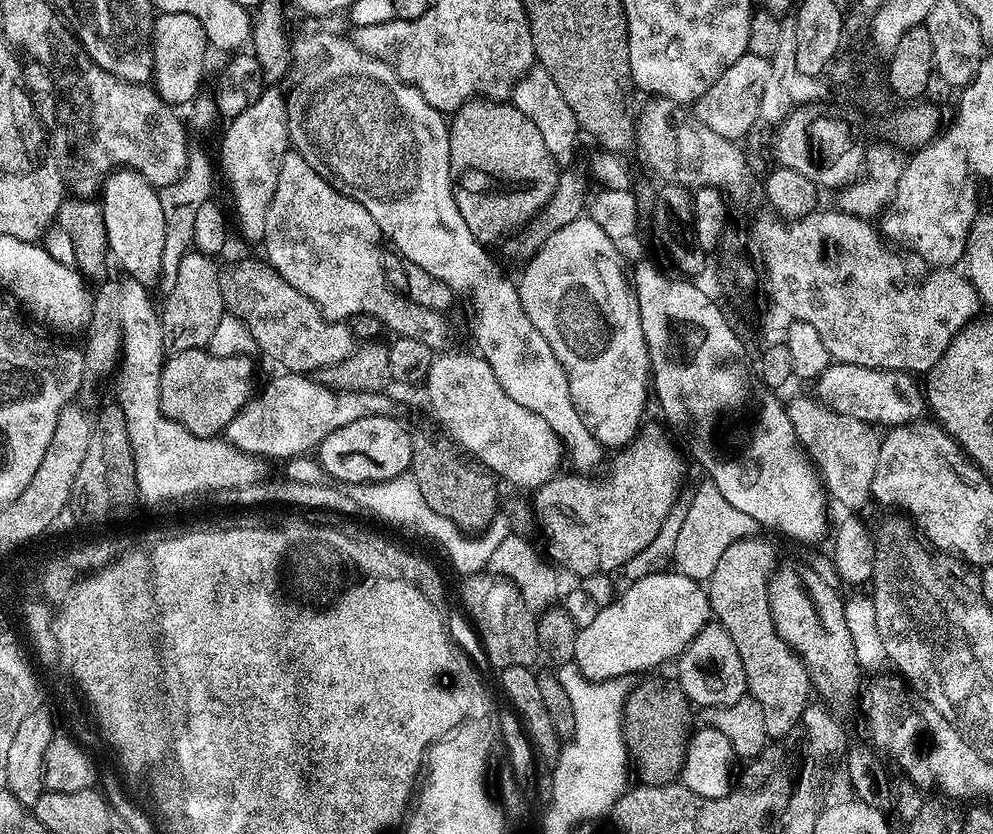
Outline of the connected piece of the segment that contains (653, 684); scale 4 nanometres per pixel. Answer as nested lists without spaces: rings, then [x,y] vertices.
[[[652,674],[635,685],[625,699],[623,708],[624,742],[631,767],[641,785],[662,786],[680,780],[688,738],[694,731],[694,705],[688,700],[675,678]]]

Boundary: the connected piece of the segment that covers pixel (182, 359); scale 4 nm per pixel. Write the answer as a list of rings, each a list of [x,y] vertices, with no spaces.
[[[202,348],[171,353],[165,359],[164,369],[160,375],[160,409],[162,414],[181,424],[190,434],[219,437],[253,395],[252,362],[247,356],[214,356],[210,351]]]

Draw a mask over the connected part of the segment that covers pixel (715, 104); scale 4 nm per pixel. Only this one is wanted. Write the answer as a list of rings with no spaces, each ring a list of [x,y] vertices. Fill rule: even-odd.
[[[748,53],[738,58],[714,86],[694,102],[693,112],[714,133],[727,140],[741,141],[759,123],[760,101],[769,79],[770,61],[767,57]]]

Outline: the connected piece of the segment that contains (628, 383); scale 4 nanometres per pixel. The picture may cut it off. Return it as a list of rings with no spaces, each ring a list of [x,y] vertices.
[[[587,214],[579,216],[574,222],[570,222],[570,226],[562,226],[562,230],[554,230],[554,234],[550,234],[546,238],[546,242],[542,242],[540,249],[525,263],[528,265],[525,266],[520,280],[518,276],[516,284],[522,302],[522,310],[526,310],[526,318],[530,318],[530,322],[534,322],[534,330],[538,330],[538,334],[542,334],[542,338],[546,338],[546,342],[550,342],[550,350],[554,350],[554,358],[558,358],[558,362],[564,367],[565,374],[568,375],[572,401],[578,414],[583,418],[584,425],[592,431],[592,436],[602,446],[608,448],[610,446],[616,446],[615,448],[628,446],[636,439],[642,428],[640,419],[644,416],[644,407],[647,406],[648,400],[650,404],[648,351],[646,350],[646,338],[642,338],[642,318],[638,314],[638,302],[633,285],[630,283],[629,273],[627,271],[624,273],[624,264],[620,261],[620,252],[616,248],[619,248],[617,241],[611,240],[606,234],[606,230],[602,230],[602,226],[598,226],[598,222],[594,222]]]

